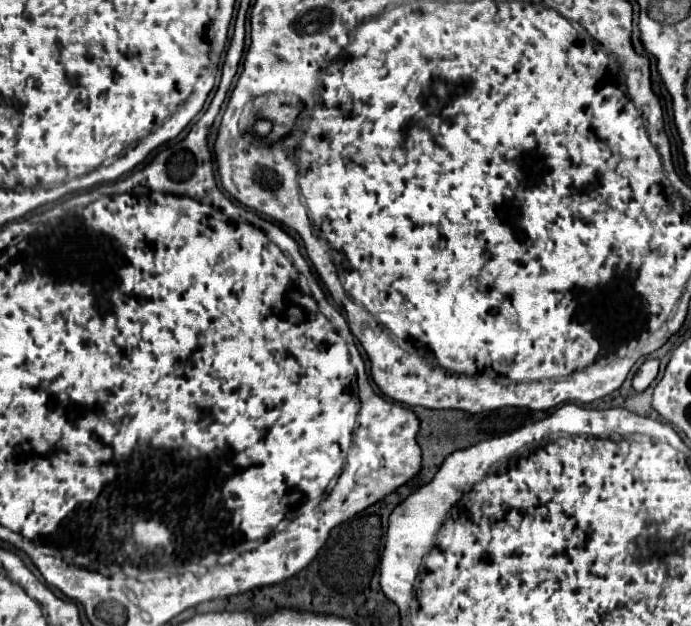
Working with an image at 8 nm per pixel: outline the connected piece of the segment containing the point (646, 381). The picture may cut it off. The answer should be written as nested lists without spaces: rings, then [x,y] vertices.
[[[647,360],[645,364],[641,364],[641,368],[637,370],[637,374],[633,378],[633,390],[645,392],[649,388],[649,384],[655,380],[657,372],[659,372],[659,360]]]

